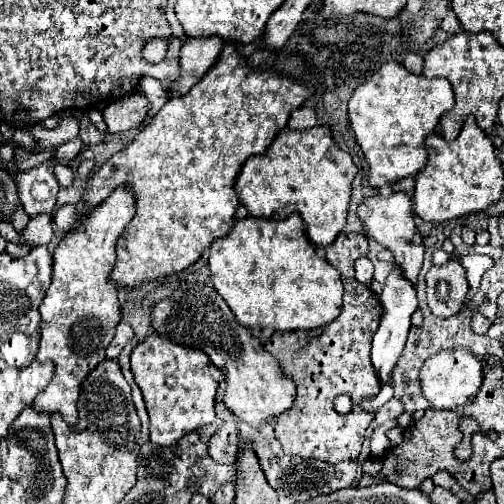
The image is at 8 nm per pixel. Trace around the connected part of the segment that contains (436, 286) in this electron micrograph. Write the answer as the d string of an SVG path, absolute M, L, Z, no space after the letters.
M450 260L446 266L432 266L428 270L426 296L434 316L450 318L458 314L466 292L468 292L466 270L458 260Z

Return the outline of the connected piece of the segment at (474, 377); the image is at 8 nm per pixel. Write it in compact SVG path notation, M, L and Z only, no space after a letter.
M454 348L454 350L442 350L440 354L428 358L420 370L420 382L422 382L422 394L428 398L428 402L434 408L456 408L462 404L468 404L476 398L484 374L482 374L482 362L466 348Z

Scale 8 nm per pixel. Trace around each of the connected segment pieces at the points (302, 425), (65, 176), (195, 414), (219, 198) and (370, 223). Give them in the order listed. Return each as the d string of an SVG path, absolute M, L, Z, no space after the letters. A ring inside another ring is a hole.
M340 234L328 248L326 260L340 272L344 284L344 304L338 318L324 328L310 332L274 332L272 338L264 344L290 374L298 386L296 406L276 418L276 438L290 456L316 458L322 462L338 464L342 460L358 460L366 428L370 426L374 414L366 412L360 402L374 398L380 392L380 382L372 374L372 362L368 362L372 336L378 330L382 316L382 304L372 290L354 278L354 262L360 256L368 254L368 240L362 234ZM338 394L352 396L352 412L340 416L332 410L332 398Z
M60 166L56 172L56 180L58 180L60 188L70 188L74 182L74 170L70 166Z
M152 334L132 350L130 362L134 380L140 386L148 408L150 440L154 444L172 446L184 434L214 422L214 396L222 372L202 350L186 348L164 336Z
M226 44L216 66L212 66L212 70L202 78L200 84L196 84L188 96L176 96L176 98L170 98L170 102L166 102L162 106L162 110L152 118L152 122L148 126L144 126L144 130L136 136L136 140L132 144L128 144L124 150L116 152L114 156L110 156L102 168L98 172L94 172L86 186L84 186L84 196L82 196L82 202L84 202L84 208L82 212L78 214L78 218L86 218L98 204L102 204L110 194L112 190L116 190L118 186L124 186L128 192L134 194L134 200L136 200L136 214L132 218L132 222L124 228L124 232L120 234L118 238L118 244L116 244L116 266L114 270L110 272L110 280L118 286L118 288L140 288L142 284L150 282L150 280L158 280L158 278L166 278L166 276L172 276L172 274L178 274L182 270L186 270L188 266L192 266L200 254L218 238L224 238L228 236L230 228L232 228L232 220L234 220L234 214L236 214L236 208L240 206L240 200L236 196L236 190L234 190L234 184L236 184L236 176L240 172L240 168L244 166L244 162L254 156L254 154L264 154L272 140L276 138L276 134L288 124L288 118L290 118L290 112L300 108L304 104L304 100L308 100L312 96L312 88L296 82L296 80L290 80L290 78L282 78L278 76L274 70L266 70L266 72L260 72L260 70L254 70L254 68L246 68L246 62L244 58L236 52L236 48L232 44Z
M396 192L396 194L390 194L388 198L384 198L384 196L366 198L358 208L358 216L364 222L364 232L368 232L378 244L382 244L384 248L388 248L394 254L394 262L402 270L404 278L408 278L408 282L412 286L416 286L418 274L422 268L422 260L424 260L424 244L422 244L420 232L416 230L416 224L414 224L410 196L404 192Z

